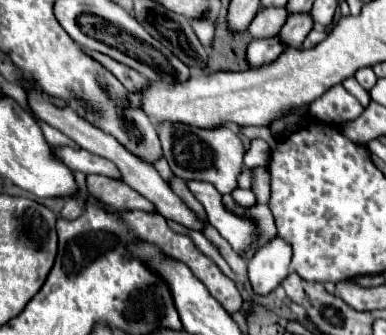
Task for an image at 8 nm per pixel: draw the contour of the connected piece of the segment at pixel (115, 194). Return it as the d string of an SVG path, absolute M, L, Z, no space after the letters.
M89 175L87 177L87 189L91 195L99 197L105 205L125 211L125 209L143 209L143 211L155 211L155 207L145 201L143 195L137 195L131 187L127 187L123 181L107 179L101 175Z

